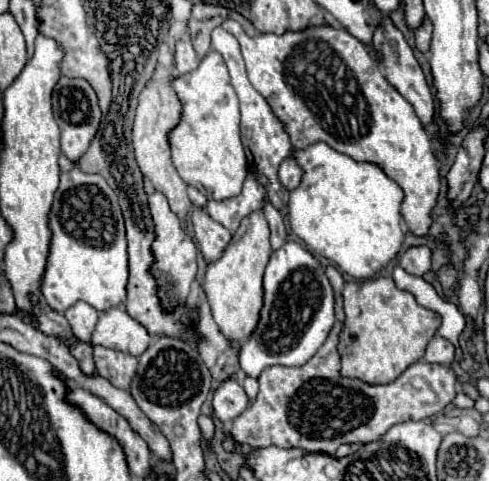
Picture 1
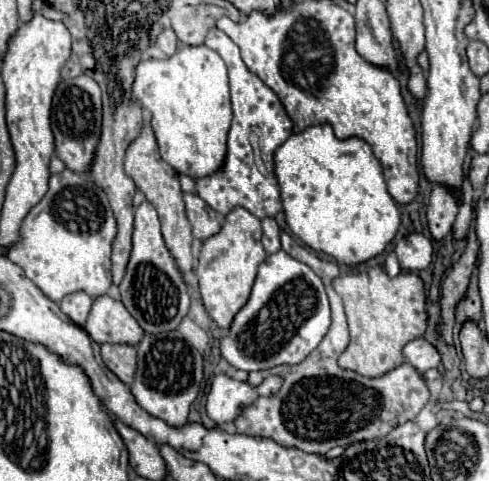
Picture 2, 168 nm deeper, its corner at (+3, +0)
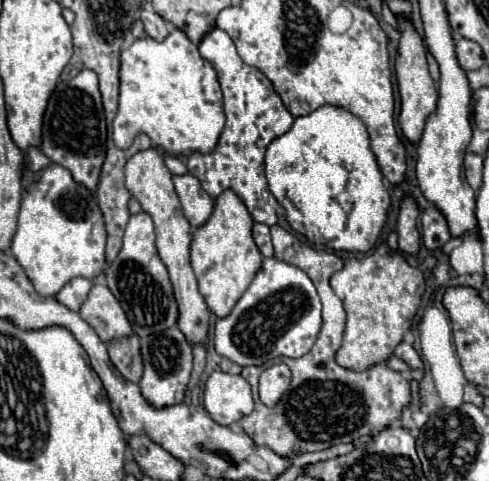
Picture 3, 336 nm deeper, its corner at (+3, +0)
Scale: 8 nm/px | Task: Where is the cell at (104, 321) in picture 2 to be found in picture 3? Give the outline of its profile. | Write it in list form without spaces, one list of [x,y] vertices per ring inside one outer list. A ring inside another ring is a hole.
[[[95,284],[89,290],[87,300],[79,308],[79,316],[97,332],[103,342],[131,334],[131,324],[121,304],[103,284]]]

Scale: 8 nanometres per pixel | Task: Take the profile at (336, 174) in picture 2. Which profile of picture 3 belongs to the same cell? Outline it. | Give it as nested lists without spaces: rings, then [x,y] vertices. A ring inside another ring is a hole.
[[[325,104],[307,116],[297,116],[291,130],[267,146],[265,176],[269,192],[285,208],[289,226],[309,242],[347,252],[367,252],[375,246],[381,228],[385,226],[391,198],[383,184],[375,154],[369,148],[367,128],[349,110]]]

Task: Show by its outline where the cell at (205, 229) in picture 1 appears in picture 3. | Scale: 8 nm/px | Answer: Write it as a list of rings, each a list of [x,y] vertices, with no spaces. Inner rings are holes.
[[[183,174],[183,176],[173,176],[173,184],[191,228],[205,224],[205,220],[211,216],[213,198],[201,188],[199,180],[193,174]]]

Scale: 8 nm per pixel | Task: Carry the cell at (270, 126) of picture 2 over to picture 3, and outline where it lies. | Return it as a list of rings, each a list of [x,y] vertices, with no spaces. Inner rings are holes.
[[[213,28],[199,44],[199,54],[213,66],[217,72],[217,80],[223,92],[223,112],[225,112],[225,128],[219,136],[217,148],[209,154],[191,152],[183,158],[187,170],[201,180],[203,190],[209,196],[219,196],[223,190],[233,190],[243,204],[247,206],[251,218],[255,222],[273,226],[277,222],[277,200],[271,196],[267,188],[267,178],[263,174],[263,158],[267,144],[277,136],[285,134],[291,124],[293,116],[283,106],[279,94],[275,92],[273,84],[267,80],[263,72],[253,66],[247,66],[237,50],[233,40],[227,32]]]

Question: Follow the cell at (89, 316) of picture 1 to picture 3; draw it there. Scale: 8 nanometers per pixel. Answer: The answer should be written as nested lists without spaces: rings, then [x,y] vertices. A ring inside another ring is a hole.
[[[73,278],[69,280],[59,292],[57,292],[57,300],[61,304],[65,304],[69,310],[77,312],[79,310],[79,304],[83,304],[83,300],[87,298],[87,292],[91,290],[93,282],[89,278]]]

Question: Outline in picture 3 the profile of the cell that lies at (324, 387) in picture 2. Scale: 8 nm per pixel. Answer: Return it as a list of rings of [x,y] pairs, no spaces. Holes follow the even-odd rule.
[[[271,226],[271,240],[275,248],[275,258],[287,264],[293,264],[307,272],[311,282],[317,288],[317,294],[323,304],[323,326],[319,330],[317,342],[301,358],[283,358],[291,372],[291,388],[283,394],[281,402],[273,408],[265,406],[257,396],[257,378],[265,366],[245,366],[241,376],[251,384],[255,410],[239,420],[239,426],[253,438],[255,444],[271,448],[283,458],[293,458],[301,452],[327,450],[331,444],[355,442],[361,436],[381,432],[389,422],[397,420],[401,410],[411,402],[409,382],[395,370],[385,364],[375,364],[363,372],[355,372],[339,366],[335,354],[342,344],[345,329],[345,310],[343,302],[335,296],[329,286],[329,278],[335,270],[343,268],[343,260],[329,250],[315,250],[307,242],[301,242],[281,226]]]

